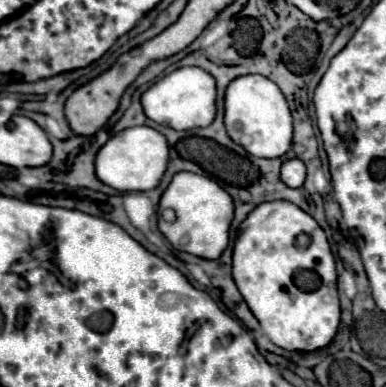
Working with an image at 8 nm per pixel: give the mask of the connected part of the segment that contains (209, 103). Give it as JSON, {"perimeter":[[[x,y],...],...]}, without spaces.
{"perimeter":[[[199,67],[175,69],[173,73],[165,75],[155,85],[151,85],[141,97],[145,115],[175,131],[191,131],[197,127],[211,125],[215,119],[215,113],[217,113],[215,101],[217,101],[215,79],[211,73],[207,73],[205,69],[199,69]]]}

